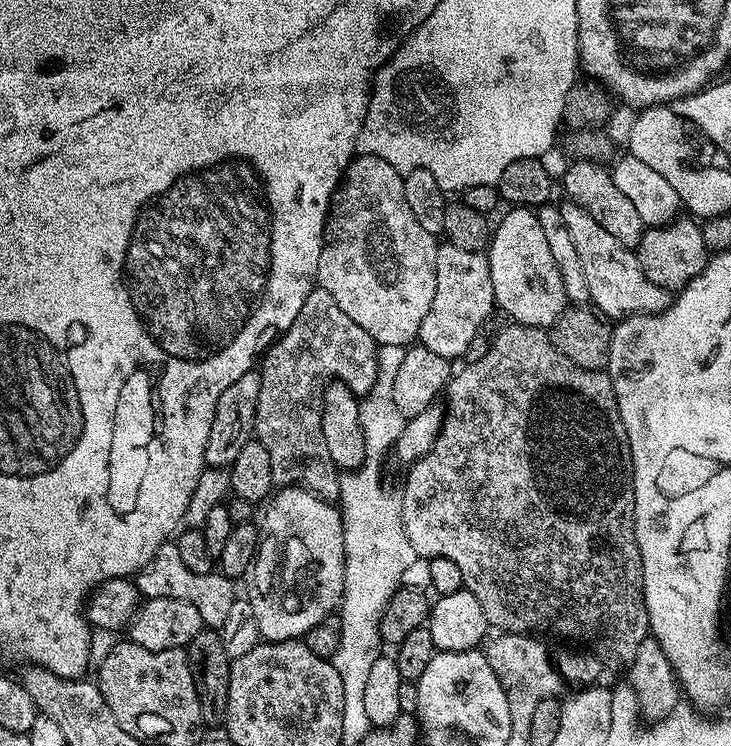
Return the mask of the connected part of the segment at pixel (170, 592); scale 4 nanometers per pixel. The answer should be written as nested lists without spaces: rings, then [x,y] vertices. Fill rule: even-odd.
[[[175,542],[163,544],[146,562],[142,571],[136,573],[134,583],[141,597],[153,600],[154,598],[178,598],[182,602],[190,602],[190,606],[198,609],[198,614],[202,614],[202,622],[210,628],[220,629],[222,622],[226,622],[230,606],[238,598],[238,592],[234,585],[233,577],[224,575],[219,570],[213,570],[206,574],[194,574],[183,564],[181,556],[178,555],[178,546]]]

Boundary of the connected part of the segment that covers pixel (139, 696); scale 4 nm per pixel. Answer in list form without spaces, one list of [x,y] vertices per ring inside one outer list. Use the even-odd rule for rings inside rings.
[[[121,639],[121,644],[116,644],[104,656],[104,661],[100,664],[100,680],[98,687],[102,698],[106,698],[106,706],[118,718],[118,724],[126,724],[126,712],[130,712],[130,702],[140,702],[136,706],[142,706],[142,710],[156,710],[156,676],[192,676],[191,670],[186,670],[188,665],[188,653],[182,648],[171,648],[170,650],[146,650],[146,646],[138,646],[131,640]]]

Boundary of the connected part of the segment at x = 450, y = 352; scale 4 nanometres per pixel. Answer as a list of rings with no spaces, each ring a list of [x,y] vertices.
[[[444,242],[436,250],[436,285],[434,302],[422,318],[418,337],[419,347],[442,354],[442,358],[455,361],[476,340],[480,327],[494,312],[494,282],[490,280],[488,257],[483,251],[462,250],[462,246]]]

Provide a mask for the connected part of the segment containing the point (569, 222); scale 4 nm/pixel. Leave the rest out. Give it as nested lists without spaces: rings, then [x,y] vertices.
[[[571,202],[559,205],[562,222],[570,230],[570,239],[578,249],[582,262],[582,271],[590,286],[590,301],[595,311],[605,318],[623,318],[626,316],[645,316],[666,310],[672,304],[673,293],[669,289],[658,286],[646,278],[640,265],[640,258],[633,249],[626,247],[614,234],[609,234],[586,210]]]

